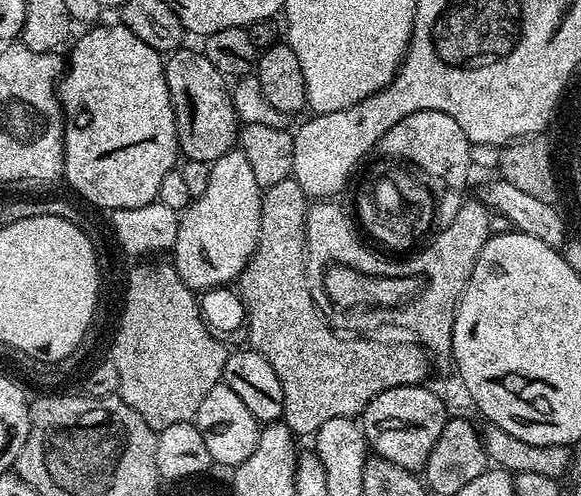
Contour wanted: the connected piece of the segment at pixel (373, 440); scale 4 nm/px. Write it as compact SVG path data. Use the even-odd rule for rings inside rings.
M430 386L394 387L373 397L373 401L361 413L361 426L368 448L378 458L388 459L406 471L415 471L426 464L448 418L445 405L434 396Z

